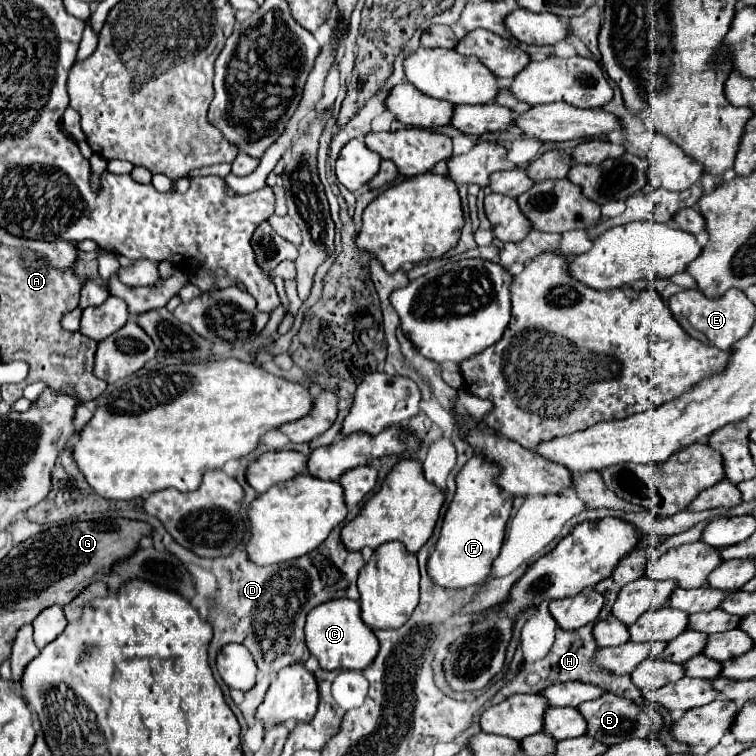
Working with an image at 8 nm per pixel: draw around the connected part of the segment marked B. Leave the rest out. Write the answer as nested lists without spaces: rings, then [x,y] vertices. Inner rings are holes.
[[[603,694],[603,698],[583,702],[577,706],[577,710],[583,714],[583,718],[587,722],[585,736],[591,736],[591,738],[603,742],[605,746],[613,746],[617,742],[631,740],[631,738],[649,738],[651,736],[651,720],[647,716],[647,708],[627,702],[625,698],[619,698],[615,694]]]

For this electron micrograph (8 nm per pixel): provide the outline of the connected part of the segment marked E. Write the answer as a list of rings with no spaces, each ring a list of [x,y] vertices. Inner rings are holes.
[[[691,288],[673,294],[669,300],[669,310],[675,316],[675,320],[683,326],[685,332],[689,332],[699,342],[707,342],[709,346],[717,346],[721,350],[729,350],[735,342],[739,342],[747,332],[751,330],[755,322],[755,306],[753,302],[737,288],[727,290],[719,298],[707,298],[701,290]]]

